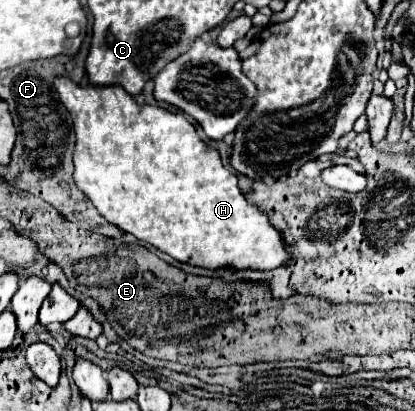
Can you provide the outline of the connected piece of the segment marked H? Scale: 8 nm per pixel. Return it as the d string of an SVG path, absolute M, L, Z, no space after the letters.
M57 77L55 87L73 117L77 135L73 153L75 183L111 225L157 247L179 263L203 269L233 267L271 271L291 261L281 231L269 223L263 211L247 203L237 187L237 177L223 167L219 153L199 139L195 127L183 113L139 105L123 87L81 87L67 77Z

